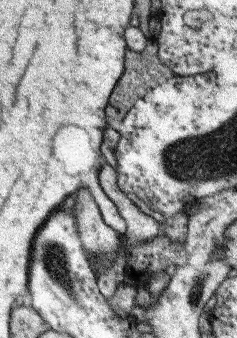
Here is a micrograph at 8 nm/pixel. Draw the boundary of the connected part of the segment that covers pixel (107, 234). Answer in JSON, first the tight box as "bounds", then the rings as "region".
{"bounds":[73,189,121,266],"region":[[[89,189],[78,190],[73,214],[77,218],[82,245],[94,254],[95,262],[101,259],[107,266],[113,262],[113,254],[121,241],[121,234],[103,220],[100,206],[93,200]]]}

